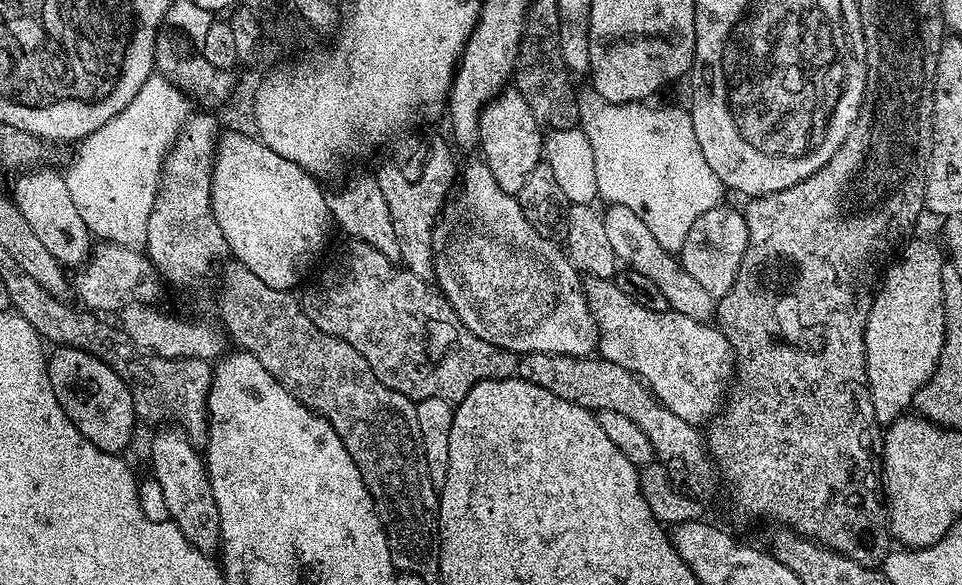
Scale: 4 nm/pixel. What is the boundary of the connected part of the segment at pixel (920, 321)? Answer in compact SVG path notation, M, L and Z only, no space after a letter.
M909 239L887 265L872 298L864 331L864 375L872 399L870 416L881 426L893 424L913 407L918 390L926 386L942 354L946 334L942 266L946 256L941 245L937 241L936 244L932 240Z

